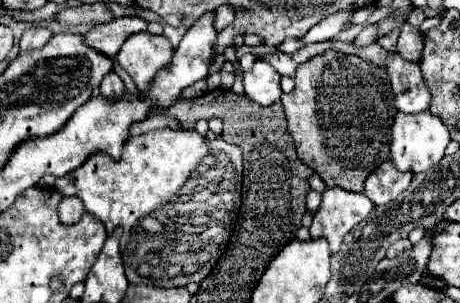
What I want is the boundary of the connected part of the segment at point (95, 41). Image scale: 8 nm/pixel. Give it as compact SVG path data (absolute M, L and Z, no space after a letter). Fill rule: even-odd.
M122 16L122 18L110 20L110 24L94 26L84 36L86 36L88 46L114 58L118 54L120 46L124 44L124 40L136 32L146 32L146 26L148 26L148 22L144 18Z

